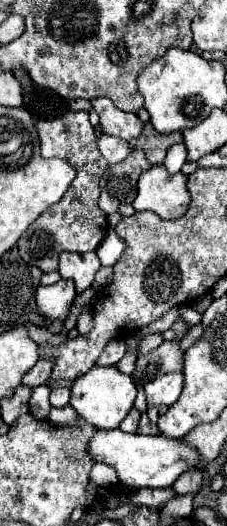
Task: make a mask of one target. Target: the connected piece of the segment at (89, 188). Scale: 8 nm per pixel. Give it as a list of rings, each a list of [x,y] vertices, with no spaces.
[[[69,110],[67,114],[55,120],[39,120],[37,130],[41,138],[41,154],[45,158],[63,158],[77,170],[77,176],[71,182],[63,200],[47,208],[17,242],[21,260],[25,260],[31,266],[41,268],[43,272],[53,272],[57,270],[57,260],[61,252],[65,250],[91,252],[101,244],[105,232],[109,230],[107,216],[97,206],[99,180],[103,172],[107,170],[107,162],[103,160],[97,148],[97,136],[89,122],[87,112]]]

